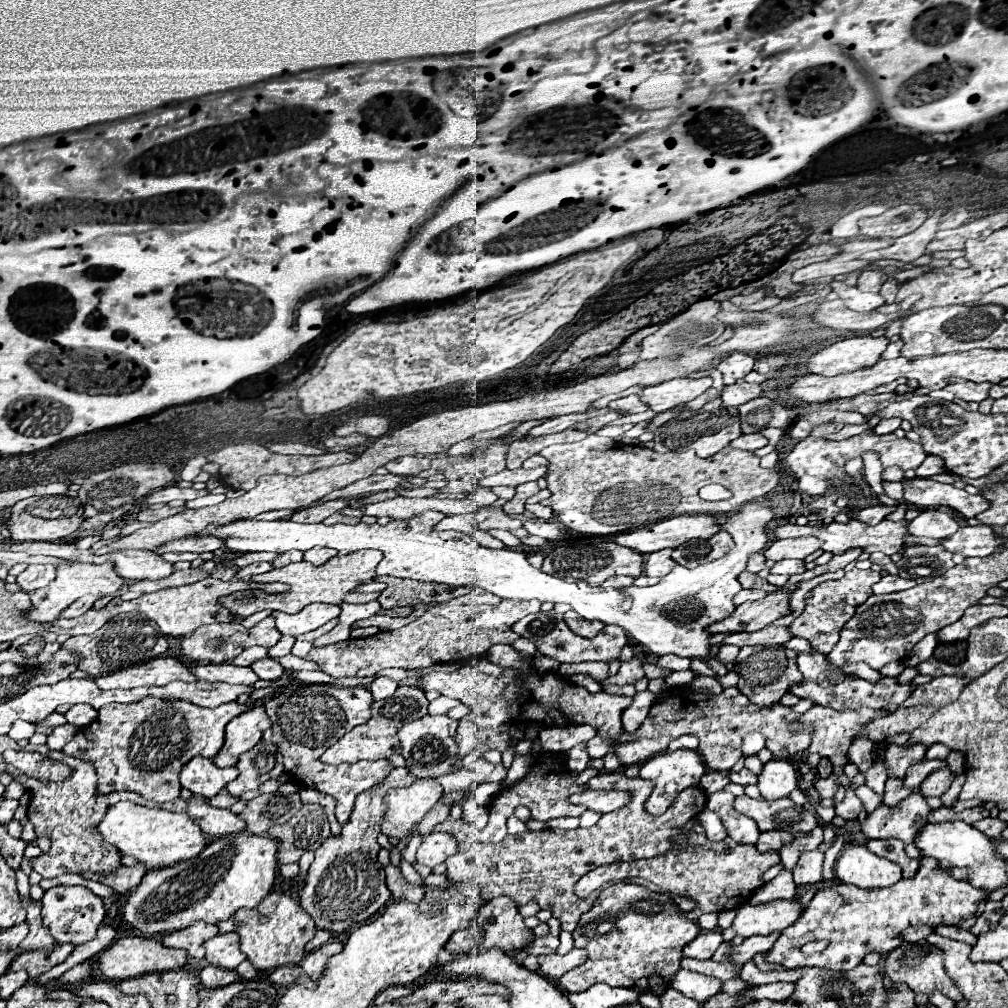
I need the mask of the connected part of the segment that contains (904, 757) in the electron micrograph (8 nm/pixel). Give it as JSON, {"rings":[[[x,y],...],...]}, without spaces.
{"rings":[[[890,744],[884,752],[884,766],[886,766],[886,772],[888,776],[894,776],[894,778],[904,778],[906,770],[910,768],[912,762],[916,760],[922,760],[926,754],[926,748],[922,744],[904,744],[904,746],[896,746],[896,744]]]}

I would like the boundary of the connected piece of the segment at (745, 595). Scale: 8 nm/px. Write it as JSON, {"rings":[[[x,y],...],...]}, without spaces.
{"rings":[[[742,590],[736,598],[734,598],[734,604],[740,606],[744,602],[752,602],[752,600],[762,600],[766,596],[764,590]]]}

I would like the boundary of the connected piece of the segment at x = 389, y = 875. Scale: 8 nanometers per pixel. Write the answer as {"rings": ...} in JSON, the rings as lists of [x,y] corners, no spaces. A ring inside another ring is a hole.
{"rings":[[[390,864],[384,870],[386,870],[386,886],[392,892],[392,898],[394,900],[420,902],[424,898],[424,888],[406,882],[406,878],[402,878],[402,872],[398,870],[398,866],[392,866]]]}

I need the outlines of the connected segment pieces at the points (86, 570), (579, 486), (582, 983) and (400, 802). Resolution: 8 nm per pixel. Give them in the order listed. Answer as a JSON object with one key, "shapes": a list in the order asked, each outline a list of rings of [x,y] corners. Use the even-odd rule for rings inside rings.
{"shapes":[[[[60,564],[56,568],[56,578],[44,586],[42,590],[34,590],[30,592],[30,600],[32,600],[32,608],[26,610],[26,614],[22,614],[22,618],[30,620],[30,622],[54,622],[60,618],[60,614],[78,598],[82,598],[84,594],[116,594],[120,590],[120,586],[124,584],[124,580],[114,572],[112,564]]],[[[592,434],[582,442],[548,446],[540,454],[550,462],[546,482],[552,492],[542,504],[550,506],[556,520],[566,528],[590,536],[620,534],[680,514],[732,514],[744,504],[766,496],[780,480],[776,468],[764,470],[754,454],[734,448],[722,448],[704,460],[694,450],[660,456],[642,446],[618,444]],[[706,484],[722,484],[734,496],[726,502],[706,502],[698,496],[698,490]]],[[[630,882],[610,884],[598,896],[594,908],[582,914],[572,932],[574,948],[584,948],[588,960],[566,972],[558,984],[568,994],[584,992],[598,982],[656,994],[670,986],[680,970],[682,948],[700,932],[700,924],[688,920],[670,896],[660,896],[658,892],[650,892],[648,888]]],[[[434,778],[418,780],[410,788],[394,788],[386,794],[382,832],[398,840],[406,838],[416,822],[440,800],[442,786]]]]}

